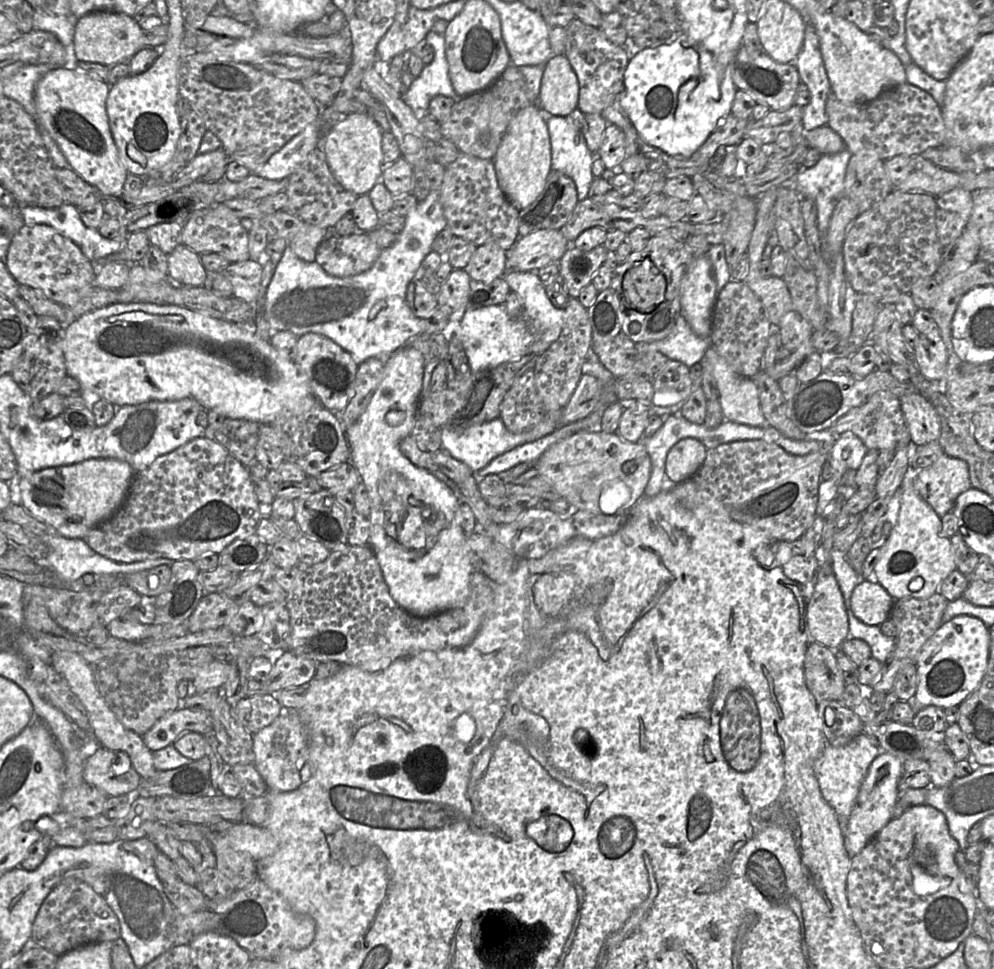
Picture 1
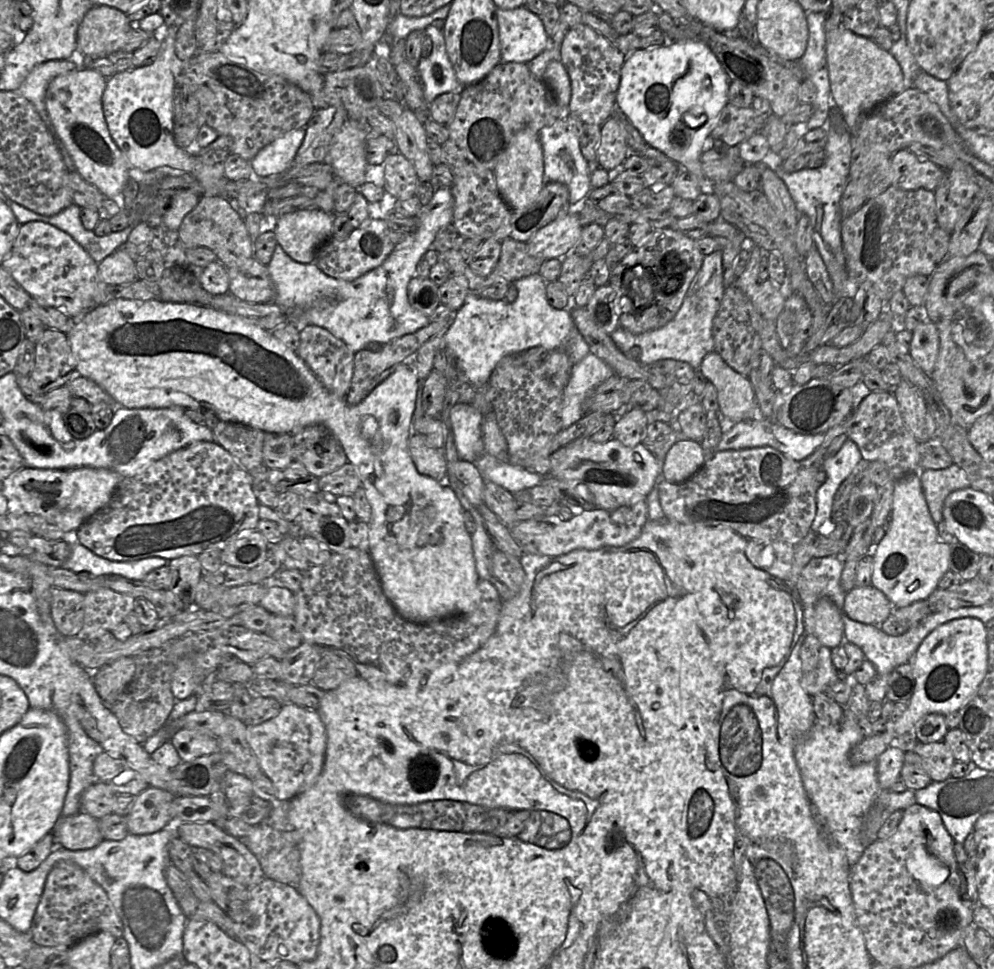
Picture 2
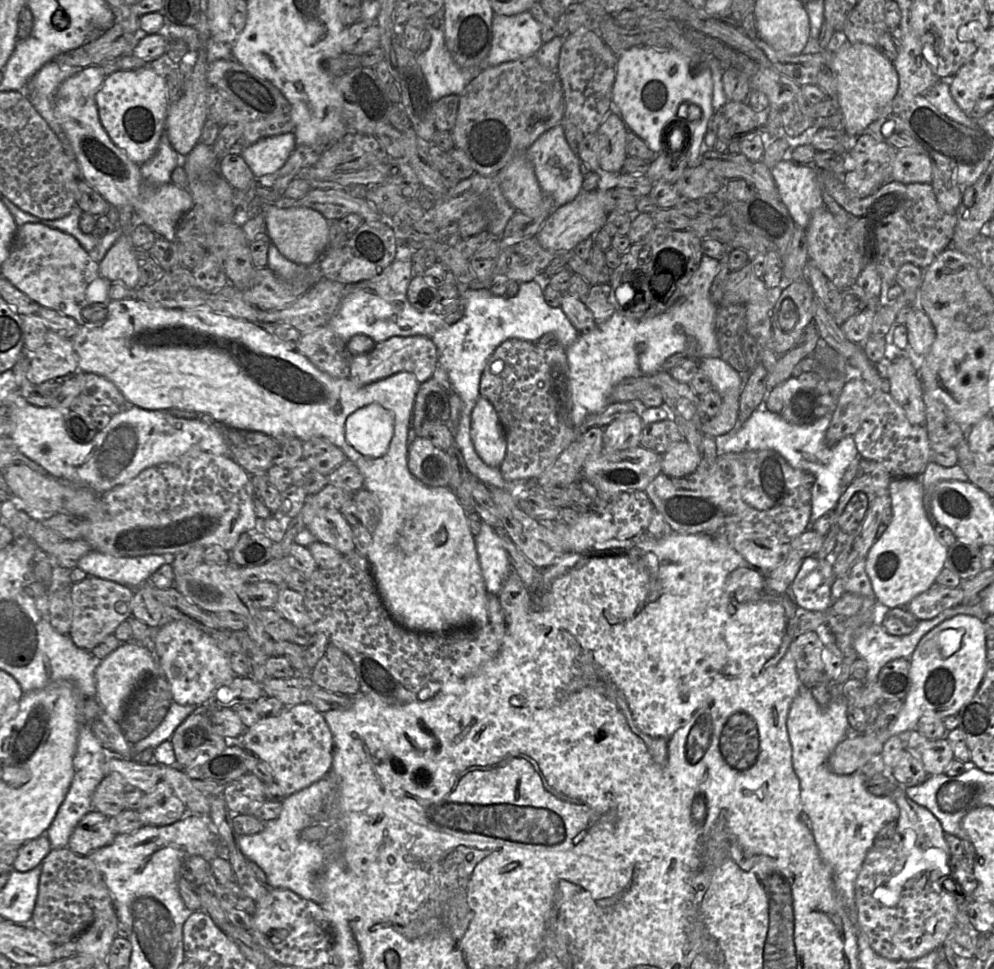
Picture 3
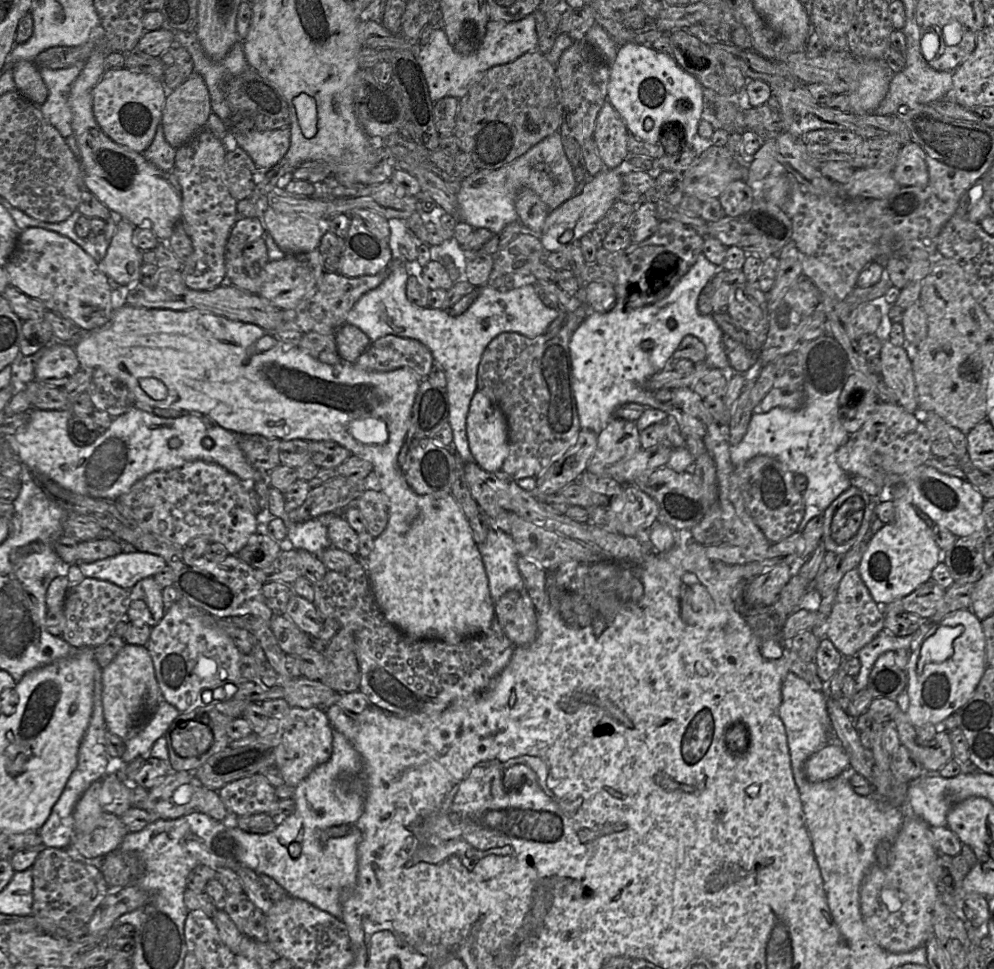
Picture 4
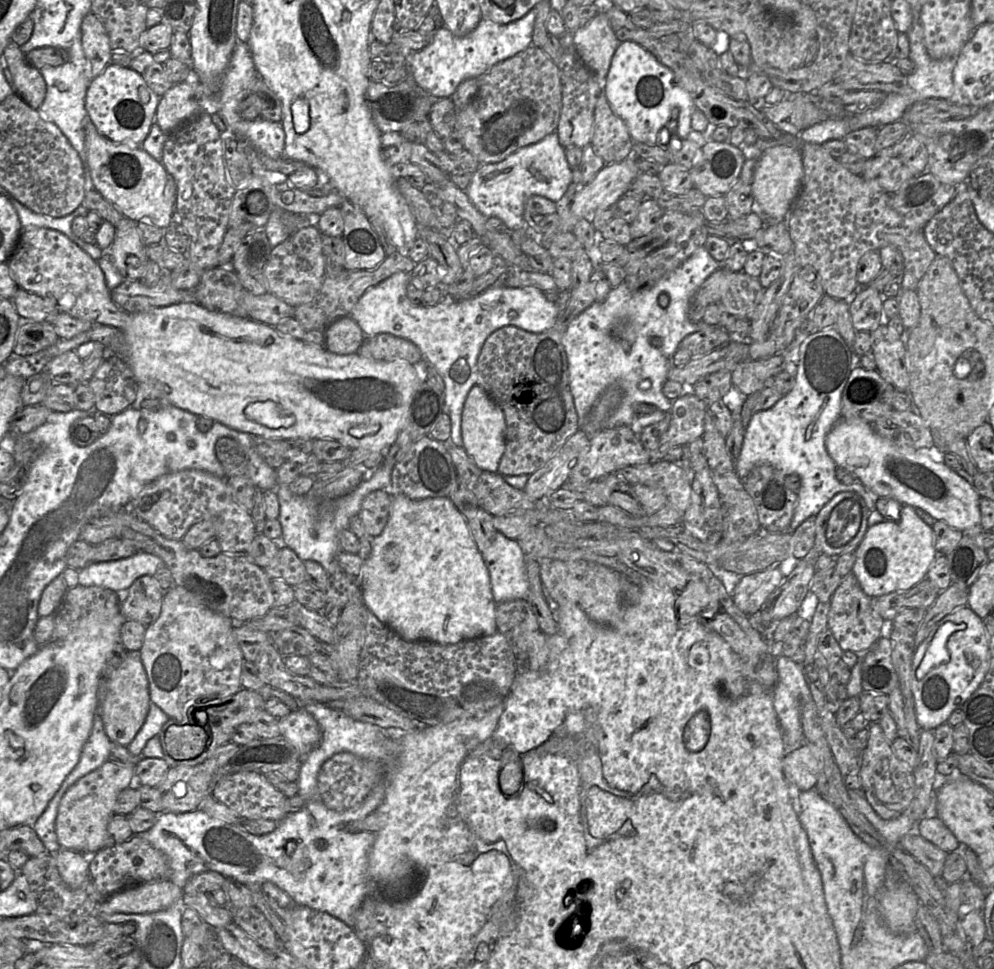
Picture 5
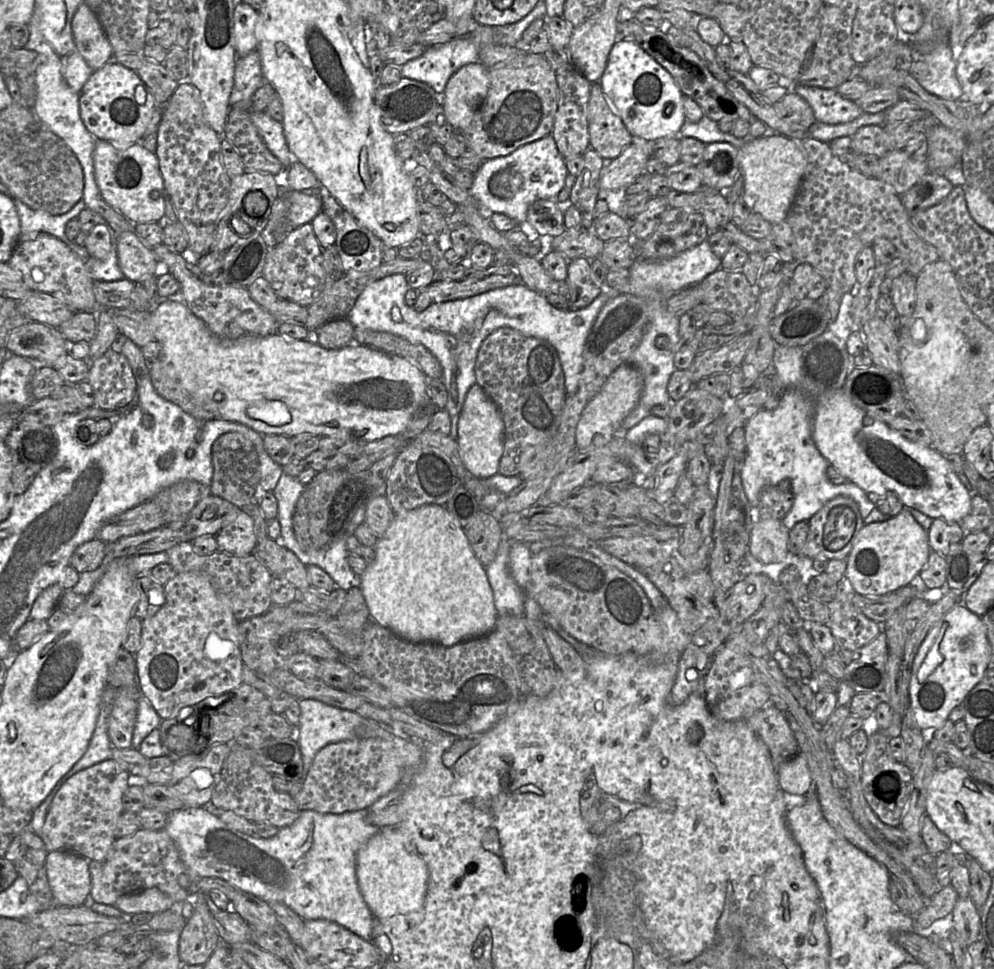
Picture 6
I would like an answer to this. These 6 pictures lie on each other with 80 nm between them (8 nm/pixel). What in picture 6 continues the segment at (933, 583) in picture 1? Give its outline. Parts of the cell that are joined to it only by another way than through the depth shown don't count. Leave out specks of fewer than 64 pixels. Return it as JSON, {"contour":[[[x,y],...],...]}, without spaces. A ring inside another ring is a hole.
{"contour":[[[905,507],[897,516],[862,527],[847,555],[845,578],[856,593],[883,595],[909,585],[919,575],[931,551],[928,533]]]}

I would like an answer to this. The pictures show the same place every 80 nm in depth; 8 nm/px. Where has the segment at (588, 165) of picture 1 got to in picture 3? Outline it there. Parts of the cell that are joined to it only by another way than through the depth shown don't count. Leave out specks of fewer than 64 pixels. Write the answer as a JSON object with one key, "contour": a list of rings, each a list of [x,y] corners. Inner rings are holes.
{"contour":[[[560,123],[544,132],[525,154],[533,166],[544,195],[553,199],[554,209],[573,201],[582,192],[584,176],[580,171],[581,160],[569,147]]]}

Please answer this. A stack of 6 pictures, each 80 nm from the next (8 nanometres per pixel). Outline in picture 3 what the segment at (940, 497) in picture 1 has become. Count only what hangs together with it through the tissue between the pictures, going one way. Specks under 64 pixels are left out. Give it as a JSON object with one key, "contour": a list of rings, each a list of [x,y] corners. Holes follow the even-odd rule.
{"contour":[[[930,461],[919,478],[924,488],[924,506],[927,518],[934,524],[934,526],[938,526],[930,509],[930,495],[933,487],[942,481],[969,482],[968,477],[959,465],[945,468]]]}

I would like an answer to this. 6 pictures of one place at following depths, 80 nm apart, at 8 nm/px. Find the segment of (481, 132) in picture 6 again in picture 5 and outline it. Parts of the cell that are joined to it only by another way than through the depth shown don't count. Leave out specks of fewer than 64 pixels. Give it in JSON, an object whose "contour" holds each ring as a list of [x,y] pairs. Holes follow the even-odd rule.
{"contour":[[[529,46],[495,64],[477,79],[477,93],[457,112],[456,131],[461,136],[464,149],[469,151],[481,165],[499,163],[521,148],[535,144],[555,132],[562,102],[559,71],[557,65],[540,47]]]}

